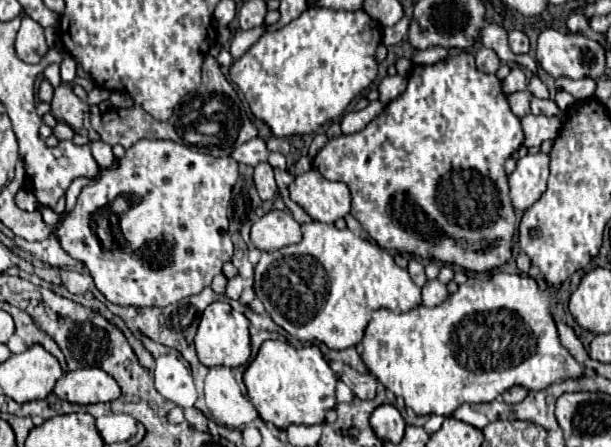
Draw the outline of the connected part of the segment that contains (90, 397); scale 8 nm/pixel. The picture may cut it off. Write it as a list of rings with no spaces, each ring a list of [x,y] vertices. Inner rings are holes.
[[[100,367],[68,371],[58,383],[54,393],[70,403],[90,405],[90,403],[108,403],[122,395],[120,385],[112,375]]]

